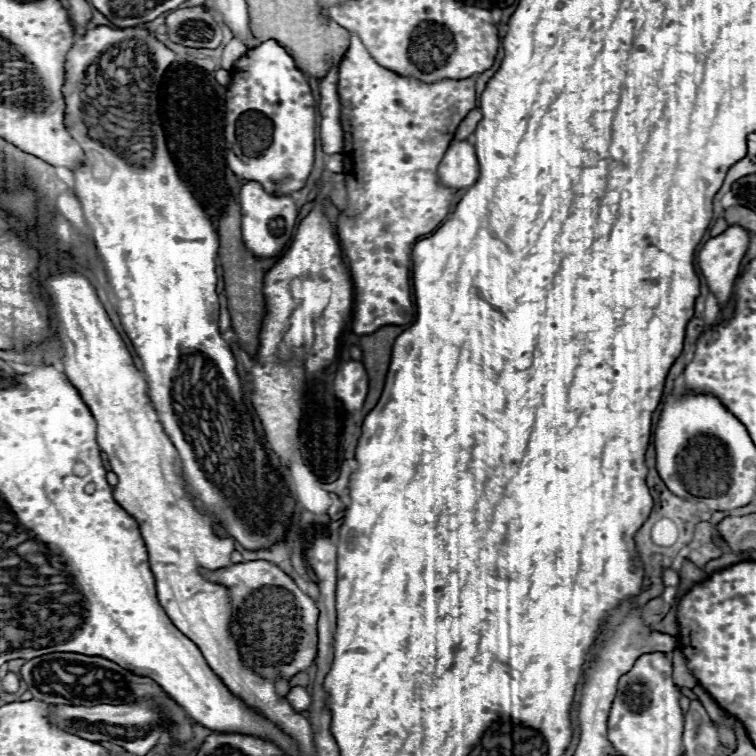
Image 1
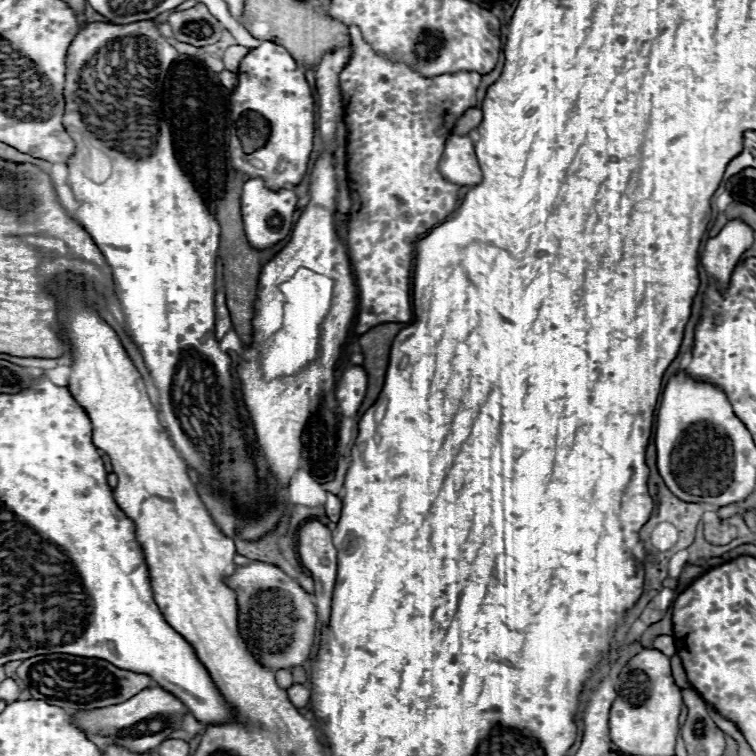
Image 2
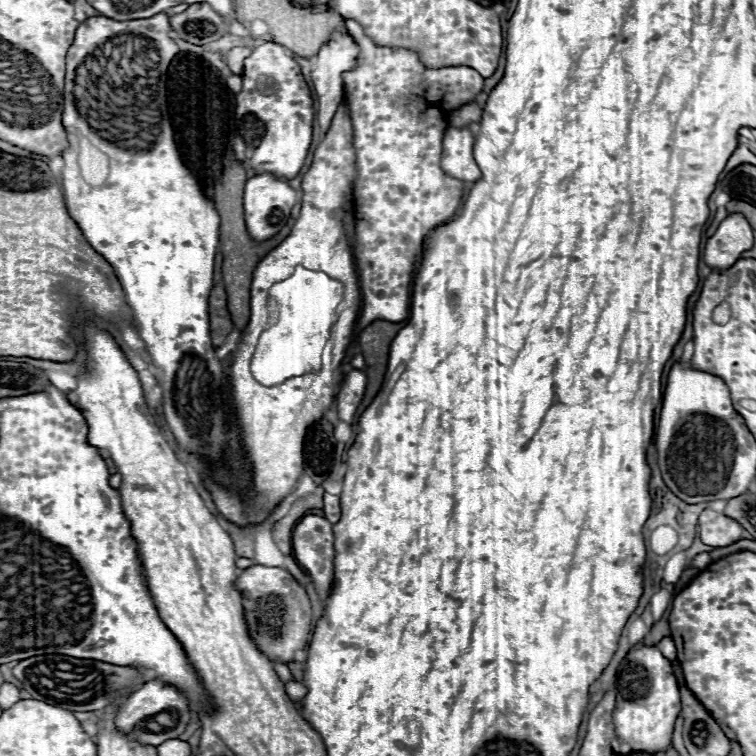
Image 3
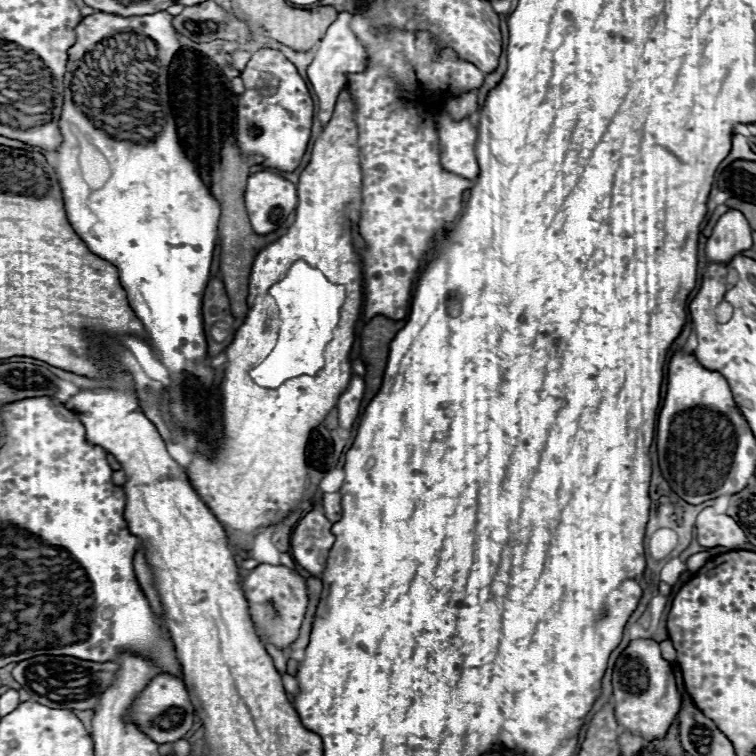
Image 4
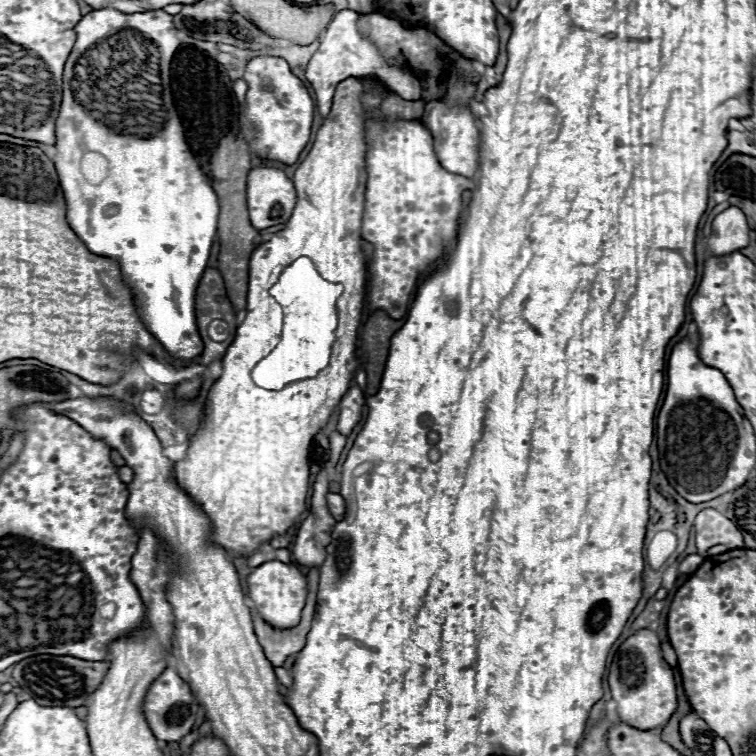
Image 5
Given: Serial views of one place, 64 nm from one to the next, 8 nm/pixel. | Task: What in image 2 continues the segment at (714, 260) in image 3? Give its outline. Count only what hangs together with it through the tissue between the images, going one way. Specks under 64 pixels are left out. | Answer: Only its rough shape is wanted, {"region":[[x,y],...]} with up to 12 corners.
{"region":[[728,220],[700,262],[720,288],[752,246],[754,230]]}

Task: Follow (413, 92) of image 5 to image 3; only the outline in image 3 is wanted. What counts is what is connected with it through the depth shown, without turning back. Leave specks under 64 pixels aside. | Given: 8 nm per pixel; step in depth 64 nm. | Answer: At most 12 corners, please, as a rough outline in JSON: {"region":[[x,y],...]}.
{"region":[[336,30],[316,54],[312,82],[318,122],[330,128],[344,90],[342,74],[356,68],[360,48]]}

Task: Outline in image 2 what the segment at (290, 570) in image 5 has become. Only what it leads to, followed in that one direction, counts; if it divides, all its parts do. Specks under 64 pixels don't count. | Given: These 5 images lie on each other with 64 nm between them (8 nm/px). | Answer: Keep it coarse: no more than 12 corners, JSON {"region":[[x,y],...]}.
{"region":[[278,566],[228,578],[242,638],[266,668],[310,658],[316,606]]}

